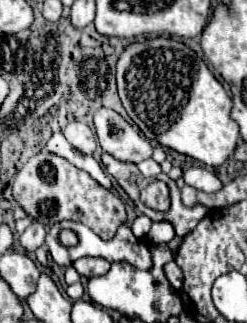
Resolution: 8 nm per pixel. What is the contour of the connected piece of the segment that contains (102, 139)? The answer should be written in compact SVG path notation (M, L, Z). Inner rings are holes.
M102 107L94 113L94 131L100 147L120 161L140 163L152 157L152 145L138 125L128 123L112 109Z

